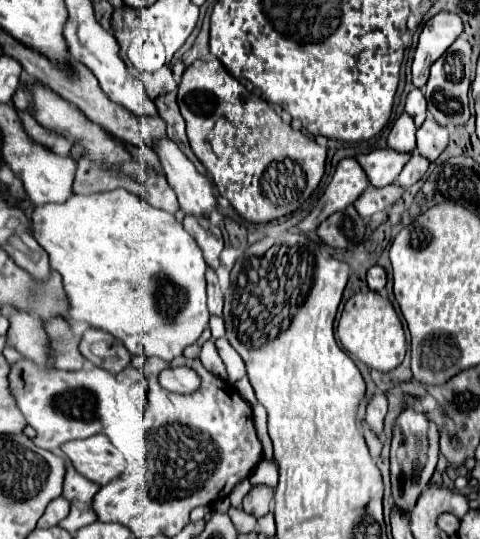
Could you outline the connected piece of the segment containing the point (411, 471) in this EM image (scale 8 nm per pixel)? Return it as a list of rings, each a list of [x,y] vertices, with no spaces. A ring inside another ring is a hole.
[[[402,410],[392,428],[392,448],[390,448],[392,498],[394,498],[394,504],[402,510],[408,510],[416,502],[420,492],[430,484],[430,478],[432,478],[436,462],[438,462],[440,448],[438,448],[438,442],[430,442],[428,428],[430,428],[430,422],[428,422],[426,414],[418,414],[416,410]],[[416,436],[420,436],[424,442],[422,450],[416,448]]]

